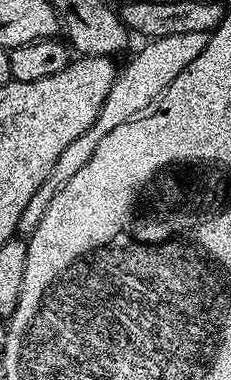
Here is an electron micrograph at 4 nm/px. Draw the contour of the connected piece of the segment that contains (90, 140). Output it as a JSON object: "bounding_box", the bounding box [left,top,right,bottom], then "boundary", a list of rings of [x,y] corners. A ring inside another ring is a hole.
{"bounding_box":[19,33,208,233],"boundary":[[[180,33],[173,37],[152,39],[144,42],[142,44],[144,47],[124,67],[122,64],[109,89],[109,95],[101,105],[101,113],[97,113],[93,125],[89,125],[89,129],[81,133],[81,137],[77,137],[77,141],[73,141],[73,145],[69,145],[69,149],[65,149],[61,157],[57,157],[57,165],[53,165],[53,173],[49,173],[45,185],[41,185],[41,189],[33,193],[29,205],[25,205],[19,222],[20,232],[30,233],[37,229],[41,217],[45,217],[45,209],[49,209],[49,201],[53,201],[61,185],[65,185],[65,181],[69,181],[69,177],[73,173],[78,173],[81,165],[85,165],[85,161],[93,157],[93,149],[97,149],[97,141],[101,141],[101,137],[105,137],[105,133],[110,133],[117,125],[127,123],[140,113],[146,112],[170,85],[173,77],[177,77],[177,73],[181,73],[181,69],[185,69],[185,65],[189,65],[189,61],[193,61],[193,57],[201,53],[201,49],[205,49],[207,41],[208,36],[201,33]]]}

